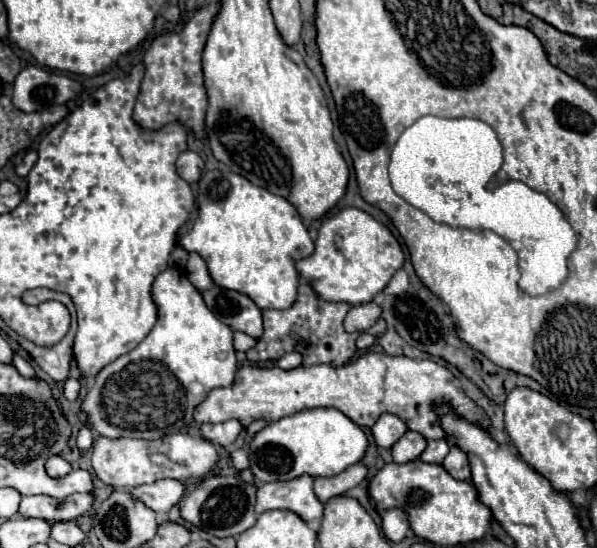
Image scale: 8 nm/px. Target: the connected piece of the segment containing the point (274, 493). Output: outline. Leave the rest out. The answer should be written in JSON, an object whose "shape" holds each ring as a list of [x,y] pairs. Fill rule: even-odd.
{"shape":[[[299,476],[299,480],[287,480],[283,484],[261,484],[257,492],[257,514],[267,510],[291,510],[305,522],[323,516],[323,502],[313,492],[313,478]]]}

